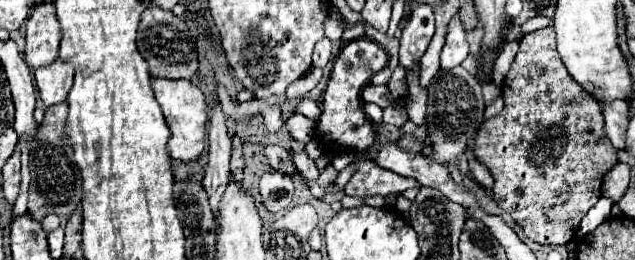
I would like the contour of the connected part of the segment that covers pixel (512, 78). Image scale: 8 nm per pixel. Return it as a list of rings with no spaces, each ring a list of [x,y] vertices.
[[[547,26],[543,30],[537,30],[537,32],[531,32],[531,34],[525,34],[521,38],[521,46],[519,46],[519,52],[511,64],[511,70],[509,74],[505,76],[503,80],[503,88],[501,88],[501,96],[503,96],[503,102],[505,102],[505,108],[501,110],[501,114],[489,118],[483,122],[483,128],[479,130],[477,138],[475,138],[475,156],[481,164],[485,164],[489,168],[489,172],[493,174],[495,178],[495,186],[493,186],[493,200],[523,228],[525,236],[531,240],[531,242],[537,242],[537,244],[567,244],[569,240],[573,240],[575,232],[579,230],[579,224],[581,224],[581,218],[597,204],[597,200],[601,198],[601,182],[603,182],[603,176],[613,170],[615,164],[619,164],[617,160],[617,150],[613,148],[611,140],[605,136],[603,132],[603,116],[601,116],[601,108],[599,104],[595,102],[595,98],[587,98],[587,94],[583,94],[583,90],[579,90],[579,86],[575,86],[575,82],[571,82],[571,76],[567,74],[567,68],[563,66],[563,60],[559,58],[559,52],[557,52],[557,46],[555,46],[555,30],[553,26]]]

